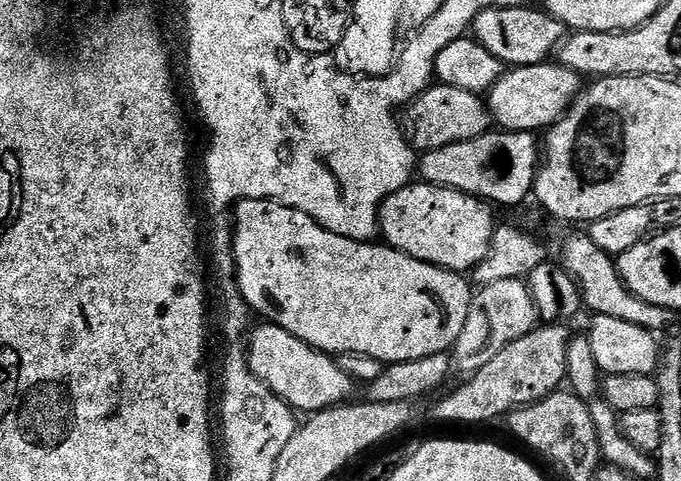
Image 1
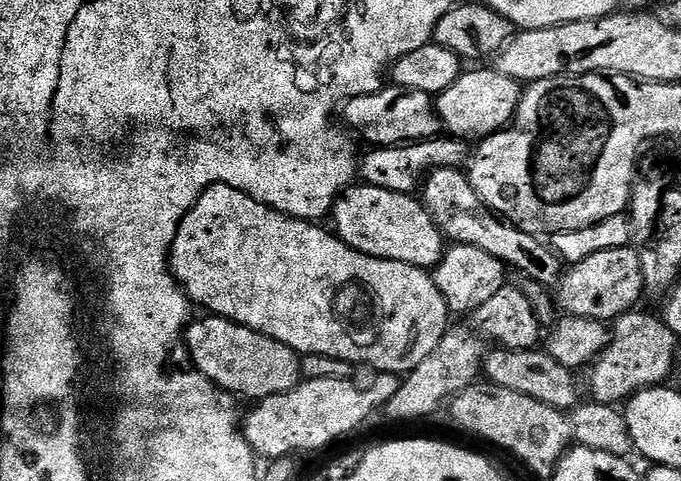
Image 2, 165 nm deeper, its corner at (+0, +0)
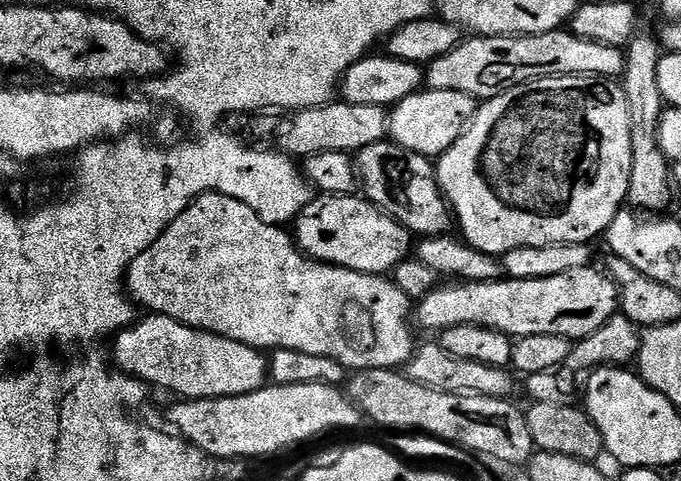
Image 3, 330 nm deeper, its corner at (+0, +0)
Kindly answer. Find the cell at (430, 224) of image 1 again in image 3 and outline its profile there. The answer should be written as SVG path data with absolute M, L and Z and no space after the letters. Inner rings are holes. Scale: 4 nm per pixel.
M360 194L317 195L305 206L302 214L296 217L294 239L297 248L305 256L311 256L314 260L321 260L324 264L333 264L339 268L358 270L362 274L374 274L375 276L391 273L392 269L397 268L403 260L409 259L414 248L413 233Z

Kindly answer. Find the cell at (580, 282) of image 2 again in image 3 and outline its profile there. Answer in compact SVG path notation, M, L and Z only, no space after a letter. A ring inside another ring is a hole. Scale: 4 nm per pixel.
M589 266L587 268L579 268L578 270L566 270L566 274L554 274L554 278L534 278L533 280L513 280L511 278L501 278L494 281L474 281L467 282L448 282L448 285L437 286L432 289L430 294L426 294L420 299L414 308L414 320L417 325L420 324L424 328L429 328L433 334L443 332L445 328L458 327L460 324L473 324L476 327L493 328L495 331L502 332L508 337L519 338L521 336L533 336L534 334L558 334L558 338L566 338L573 342L586 338L590 334L594 334L594 330L598 330L598 326L602 326L611 316L617 315L620 306L620 289L612 281L612 277L608 275L607 271L596 269L596 266Z

